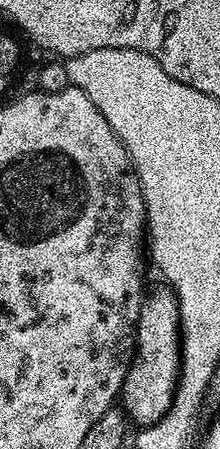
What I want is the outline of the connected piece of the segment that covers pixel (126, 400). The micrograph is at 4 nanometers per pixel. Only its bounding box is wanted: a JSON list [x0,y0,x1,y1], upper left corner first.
[121,288,181,427]

